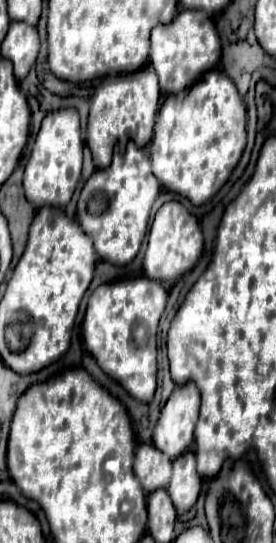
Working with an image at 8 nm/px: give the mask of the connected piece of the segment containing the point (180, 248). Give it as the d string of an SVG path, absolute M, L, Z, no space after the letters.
M178 201L164 203L154 217L150 235L148 235L148 249L144 255L144 273L148 279L172 283L184 273L192 271L198 259L202 257L204 237L198 225L198 219L186 211L186 207Z

